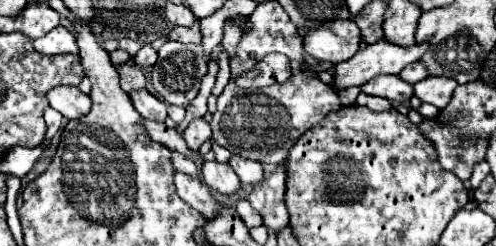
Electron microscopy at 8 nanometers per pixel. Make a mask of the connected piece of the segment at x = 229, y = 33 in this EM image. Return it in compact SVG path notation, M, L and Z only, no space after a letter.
M224 25L224 39L222 39L222 45L226 49L226 53L230 55L230 59L236 55L236 45L240 43L240 37L242 37L242 31L234 25Z

